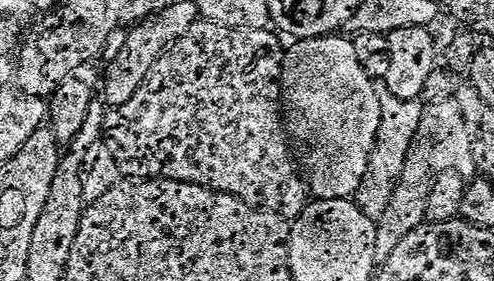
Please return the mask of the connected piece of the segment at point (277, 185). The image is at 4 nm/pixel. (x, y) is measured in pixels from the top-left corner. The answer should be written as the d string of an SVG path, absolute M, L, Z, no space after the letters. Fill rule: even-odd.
M200 20L200 21L198 21L198 22L196 22L196 24L195 24L195 26L194 26L194 27L193 27L193 28L192 28L192 30L190 30L190 32L188 32L188 33L187 33L187 34L186 34L186 35L185 35L185 36L181 36L181 40L177 40L177 41L176 41L176 42L174 42L174 43L173 43L173 44L169 44L169 45L168 45L168 46L167 46L167 47L166 47L166 48L164 48L164 50L163 50L163 51L162 51L162 52L161 52L161 56L157 56L157 60L153 60L153 68L149 68L149 72L148 72L148 73L147 73L147 75L146 75L146 76L145 76L145 80L141 80L141 84L140 84L140 85L139 85L139 88L138 88L138 90L134 90L134 91L133 91L133 92L132 92L132 94L130 94L130 96L129 96L129 97L127 97L127 99L126 99L126 100L124 100L124 102L119 102L119 103L117 103L117 105L116 105L116 106L112 106L112 107L110 107L110 109L108 109L108 110L107 110L107 111L106 111L106 112L107 112L107 113L108 113L108 114L107 114L107 138L105 138L105 142L106 142L106 145L108 145L108 146L110 146L110 148L111 148L111 151L112 151L112 152L113 152L113 156L114 156L114 157L115 157L115 158L116 158L116 160L117 160L117 164L118 164L118 165L119 165L119 166L120 166L120 168L121 168L121 170L122 170L122 173L123 173L123 174L124 174L124 175L127 175L127 176L150 176L150 175L152 175L152 174L168 174L168 176L169 176L169 177L170 177L170 178L195 178L195 179L197 179L197 180L198 180L198 182L208 182L208 184L210 184L210 185L211 185L211 186L220 186L220 187L221 187L221 189L223 189L223 190L232 190L232 191L233 191L233 192L237 192L237 193L238 193L238 194L243 194L243 195L244 195L244 196L245 196L245 197L246 197L246 198L252 198L252 200L254 200L254 201L255 201L255 202L262 202L262 203L264 203L264 204L266 204L266 205L269 205L269 206L273 206L273 207L276 207L276 208L278 208L278 209L280 209L280 210L282 210L282 211L284 211L284 212L298 212L298 211L300 211L300 210L302 210L302 209L303 209L303 207L304 207L304 206L306 206L306 205L307 205L307 203L308 203L308 201L309 201L309 195L308 195L308 193L307 193L307 191L306 191L306 190L304 190L304 188L303 188L303 179L302 179L302 177L301 177L301 175L300 175L300 173L299 173L299 171L298 171L298 169L297 169L297 166L296 166L296 163L295 163L295 162L294 162L294 161L293 161L293 154L292 154L292 151L291 151L291 154L290 154L290 152L289 152L289 151L287 151L287 134L288 134L288 138L289 138L289 126L288 126L288 123L287 123L287 122L286 122L286 121L285 121L285 95L284 95L284 93L283 93L283 56L284 56L284 53L285 53L285 50L284 50L284 47L283 47L283 46L282 46L282 45L281 45L281 46L280 46L280 47L279 47L279 42L278 42L278 40L277 40L277 39L275 39L275 38L274 38L274 36L273 36L273 35L271 35L271 34L267 34L267 33L271 33L271 32L264 32L264 31L263 31L263 30L243 30L243 29L241 29L241 27L239 27L239 26L226 26L226 25L225 25L225 24L221 24L221 23L220 23L220 22L212 22L212 21L210 21L210 20Z

